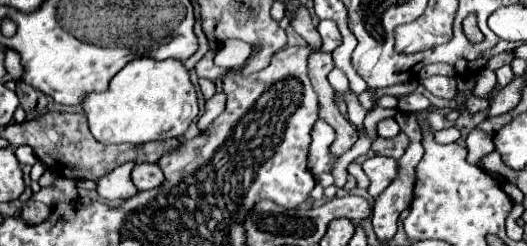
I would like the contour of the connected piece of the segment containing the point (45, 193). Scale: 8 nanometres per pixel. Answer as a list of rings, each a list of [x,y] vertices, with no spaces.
[[[59,176],[55,183],[34,193],[31,199],[54,206],[61,202],[72,202],[78,197],[76,181]]]

